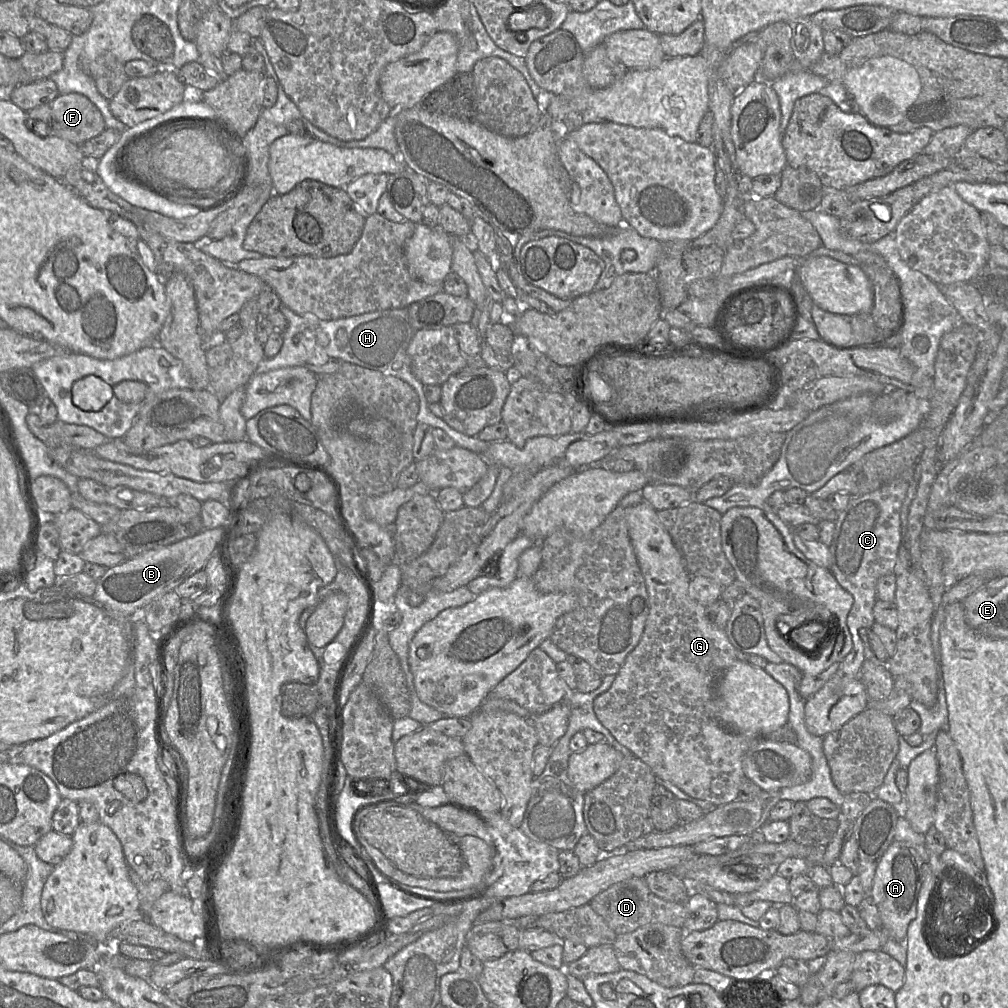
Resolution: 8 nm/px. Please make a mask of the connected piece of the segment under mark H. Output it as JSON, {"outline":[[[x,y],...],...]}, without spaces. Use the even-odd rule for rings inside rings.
{"outline":[[[407,308],[380,310],[329,321],[319,320],[311,313],[305,313],[303,317],[308,320],[307,330],[304,331],[304,334],[308,337],[307,347],[308,342],[311,342],[311,354],[314,357],[328,355],[331,358],[377,370],[405,381],[418,397],[419,409],[416,418],[418,423],[443,430],[454,440],[457,446],[477,454],[482,454],[488,449],[490,442],[480,440],[477,436],[467,436],[456,431],[447,425],[442,418],[436,417],[428,409],[428,402],[423,389],[424,384],[414,376],[411,368],[411,358],[407,353],[408,345],[416,331],[410,323]],[[313,336],[316,351],[312,351]]]}

